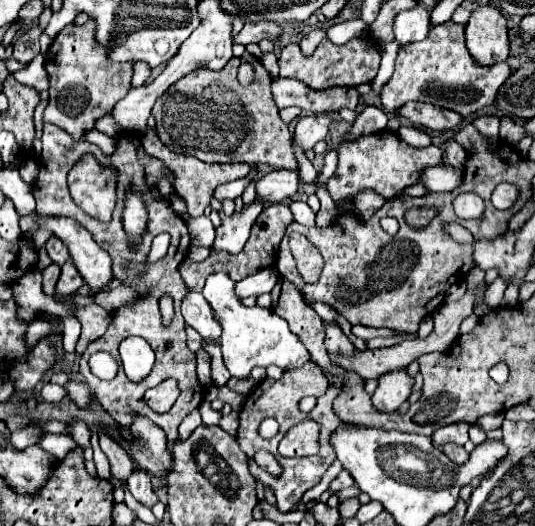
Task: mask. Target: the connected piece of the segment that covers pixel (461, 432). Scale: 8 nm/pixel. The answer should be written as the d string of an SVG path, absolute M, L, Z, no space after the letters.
M458 422L452 426L442 426L432 434L432 444L436 448L442 448L448 442L464 446L468 442L468 428L470 428L470 424L464 424L464 422Z

